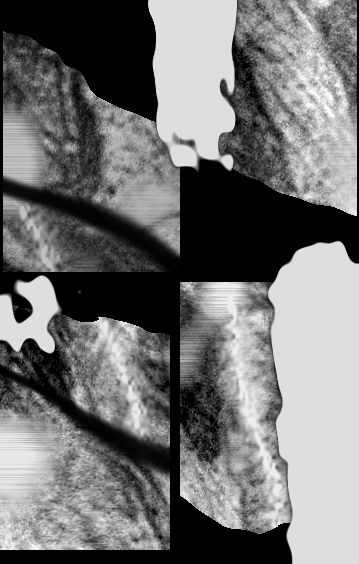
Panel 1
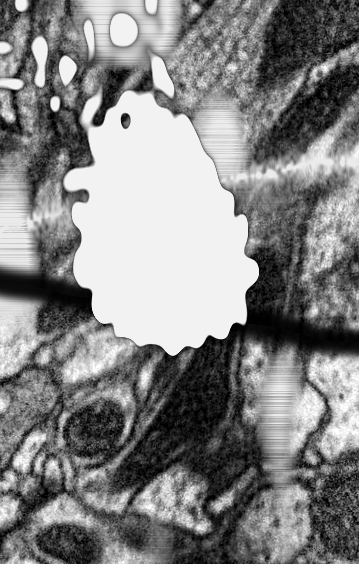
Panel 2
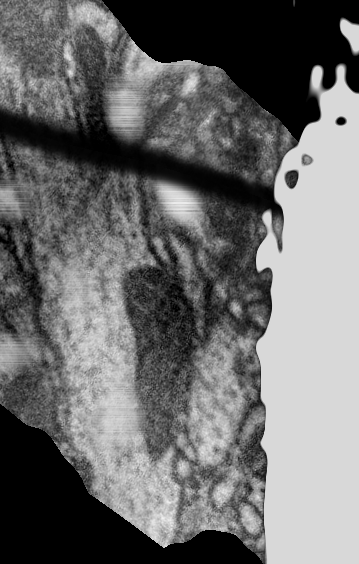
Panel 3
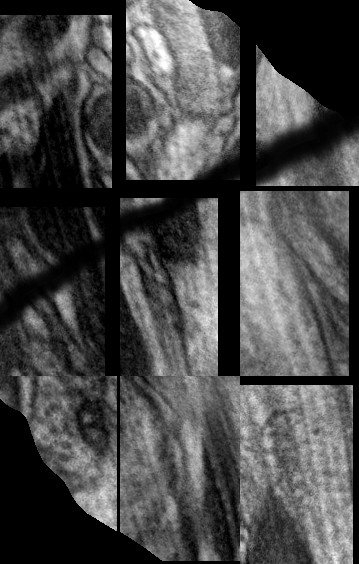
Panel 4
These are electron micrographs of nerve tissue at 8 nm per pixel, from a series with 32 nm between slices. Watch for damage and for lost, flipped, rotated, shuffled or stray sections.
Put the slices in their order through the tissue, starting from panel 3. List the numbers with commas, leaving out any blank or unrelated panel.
3, 1, 4, 2

